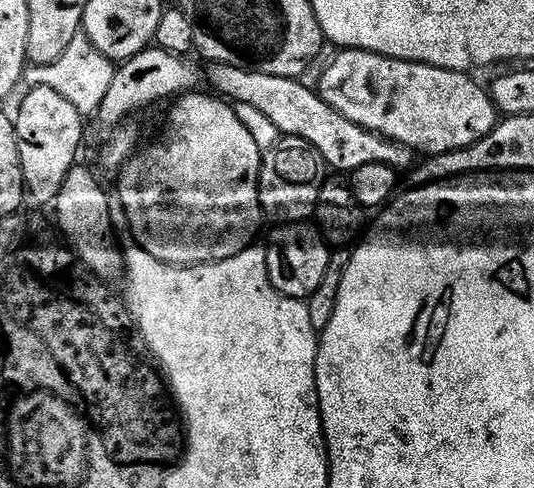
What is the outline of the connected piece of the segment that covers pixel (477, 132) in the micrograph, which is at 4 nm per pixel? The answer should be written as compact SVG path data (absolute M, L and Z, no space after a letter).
M343 49L335 54L330 66L323 71L318 85L316 84L318 97L328 108L369 133L397 142L419 154L429 155L468 147L480 138L487 137L494 130L495 110L488 104L487 94L478 93L477 83L470 78L473 76L437 69L431 65L392 59L363 49Z

